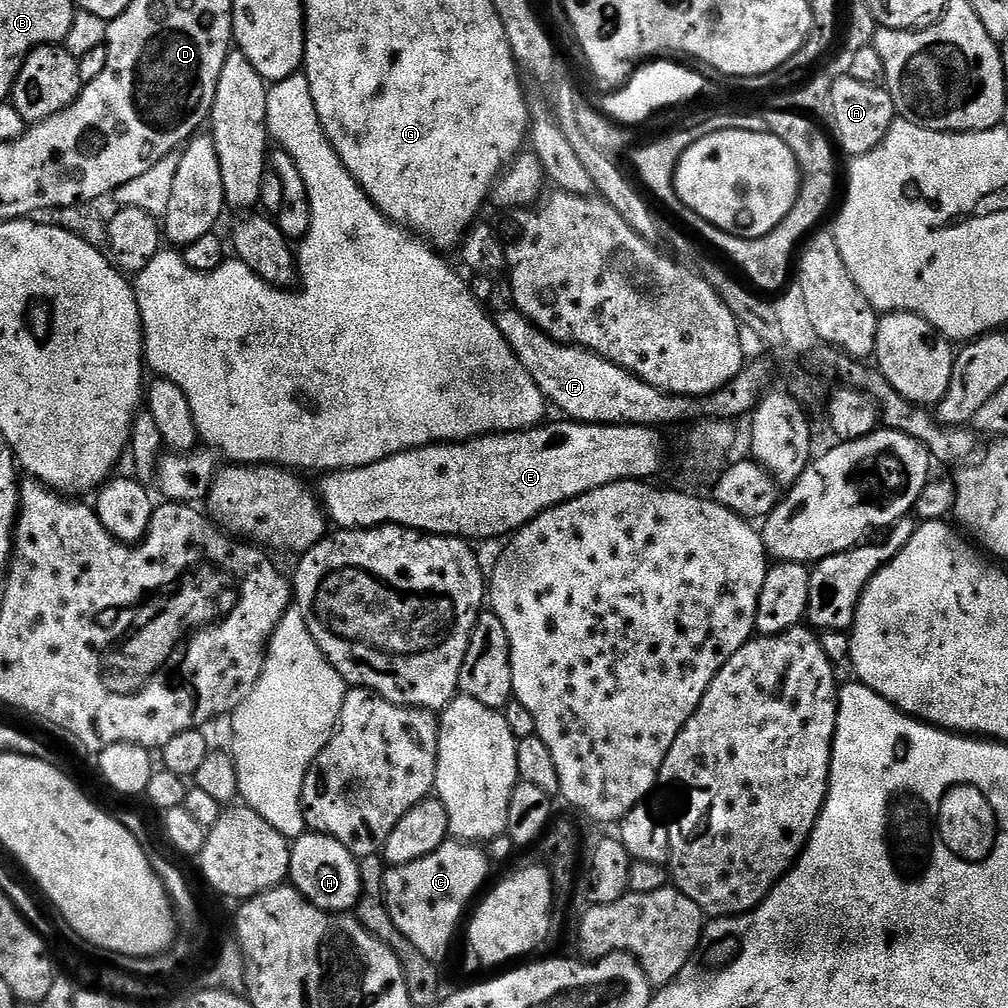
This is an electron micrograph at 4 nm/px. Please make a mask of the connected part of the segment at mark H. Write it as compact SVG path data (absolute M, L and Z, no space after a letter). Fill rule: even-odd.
M314 831L299 836L291 845L291 849L292 857L288 871L291 887L300 891L309 904L318 906L323 912L351 913L361 893L357 857L353 856L350 850L346 850L342 842Z

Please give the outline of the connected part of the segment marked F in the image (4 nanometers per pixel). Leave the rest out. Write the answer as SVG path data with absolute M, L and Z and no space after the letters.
M507 307L494 316L502 338L506 338L526 374L534 378L534 386L542 390L545 401L564 412L560 414L573 422L636 424L639 428L660 424L691 425L703 420L736 422L739 416L747 417L755 409L762 393L769 387L767 366L749 363L726 387L711 392L709 396L676 396L673 392L663 392L642 382L642 378L594 352L558 343L537 324L532 324L530 318L526 318L516 307Z

